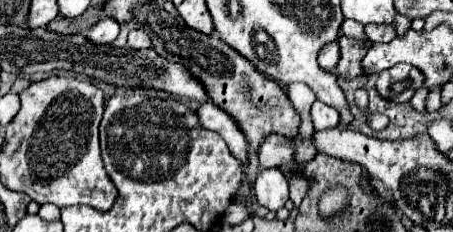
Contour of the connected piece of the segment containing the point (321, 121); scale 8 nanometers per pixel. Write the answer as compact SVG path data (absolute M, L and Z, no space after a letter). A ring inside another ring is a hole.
M315 101L311 107L311 119L315 129L329 129L329 127L337 127L337 109Z

